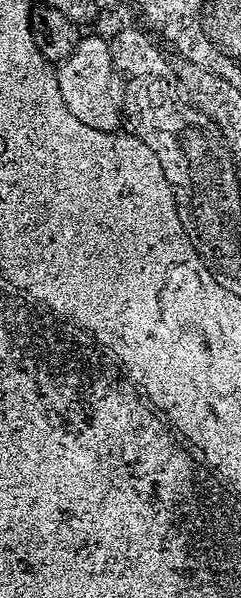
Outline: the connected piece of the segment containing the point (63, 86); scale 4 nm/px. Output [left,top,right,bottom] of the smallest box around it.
[57,36,124,133]

